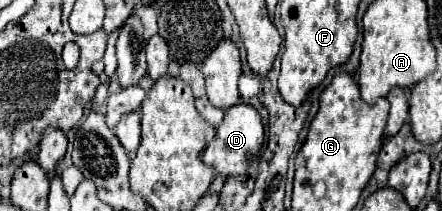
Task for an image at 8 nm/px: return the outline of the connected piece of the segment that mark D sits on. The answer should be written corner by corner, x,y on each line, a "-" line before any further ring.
240,101
236,107
232,107
232,111
224,113
224,121
216,129
214,141
204,151
204,163
210,165
214,169
214,173
222,175
224,179
244,175
244,173
248,173
252,159
260,153
262,141
264,141
264,127
262,127
262,119
260,119
258,111
252,109
248,103

